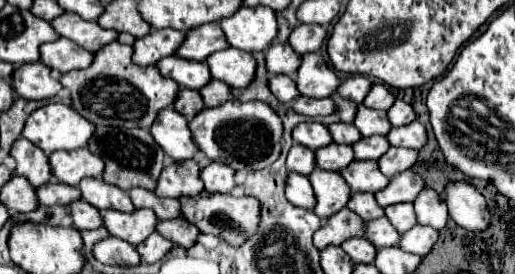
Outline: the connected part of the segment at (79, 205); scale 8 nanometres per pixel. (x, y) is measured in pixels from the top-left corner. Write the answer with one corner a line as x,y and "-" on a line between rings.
74,201
70,205
70,213
72,213
72,219
74,219
74,227
80,229
80,231
102,227
100,211
86,201

